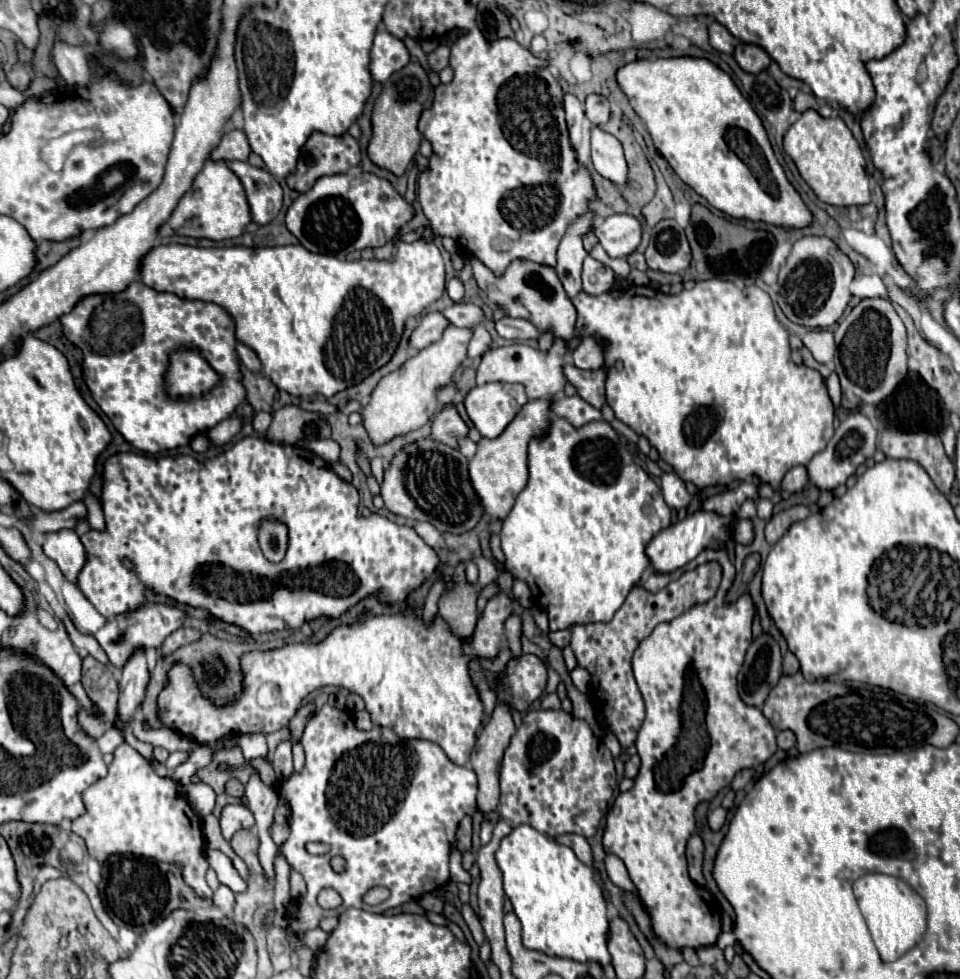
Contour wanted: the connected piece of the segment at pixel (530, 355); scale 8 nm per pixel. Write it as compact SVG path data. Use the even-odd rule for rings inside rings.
M556 339L552 349L548 353L542 353L540 349L532 349L530 345L514 343L508 347L498 347L490 349L482 355L482 361L478 365L476 373L476 383L484 385L490 381L500 381L500 383L520 383L526 389L526 395L530 399L540 399L540 397L556 397L556 393L564 391L564 375L562 375L562 365L564 365L564 353L566 345L562 339Z

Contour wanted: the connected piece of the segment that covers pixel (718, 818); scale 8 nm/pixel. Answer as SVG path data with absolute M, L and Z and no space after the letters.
M716 807L714 811L710 811L710 815L708 815L710 829L712 831L718 831L724 825L724 819L726 819L726 809L724 807Z

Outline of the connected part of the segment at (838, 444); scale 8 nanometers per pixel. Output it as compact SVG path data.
M860 411L848 413L846 419L838 425L834 437L828 441L826 449L820 451L818 455L812 457L812 461L808 463L808 471L810 471L810 483L820 487L820 489L836 489L838 485L844 485L846 479L856 473L858 465L862 465L868 457L872 457L876 451L876 427L872 425L872 421L862 415Z

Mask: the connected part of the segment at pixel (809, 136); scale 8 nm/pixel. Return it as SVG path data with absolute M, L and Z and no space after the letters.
M814 109L804 111L784 135L784 151L796 163L802 179L810 185L816 197L830 205L864 205L870 203L870 185L866 161L858 141L846 127L842 117L820 117Z

